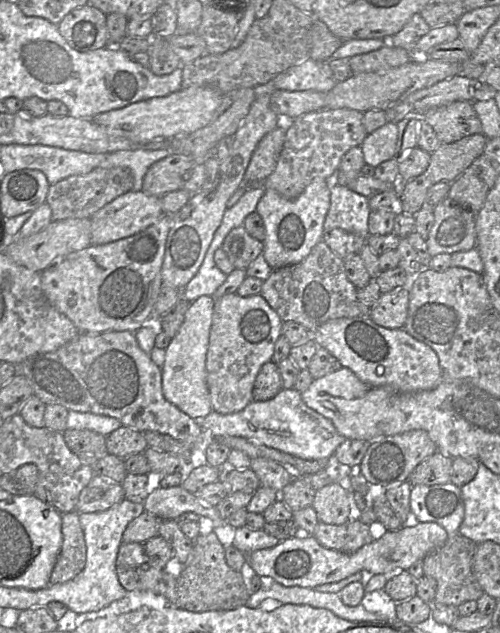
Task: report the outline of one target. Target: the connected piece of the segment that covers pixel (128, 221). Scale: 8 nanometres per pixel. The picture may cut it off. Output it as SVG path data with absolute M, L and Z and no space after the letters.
M139 191L118 196L91 217L91 243L102 245L134 235L155 224L165 215L160 197Z

